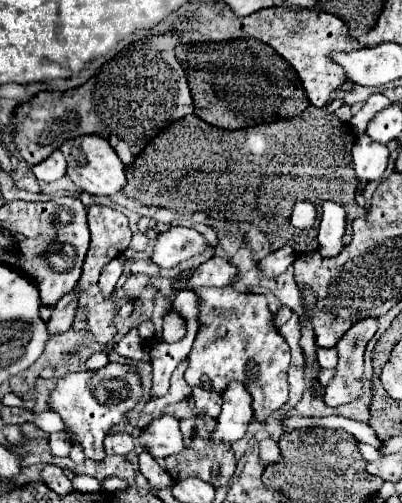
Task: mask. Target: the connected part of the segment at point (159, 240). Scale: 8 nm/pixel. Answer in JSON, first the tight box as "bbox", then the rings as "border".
{"bbox":[150,227,208,269],"border":[[[170,227],[168,231],[156,235],[150,261],[162,269],[170,269],[176,263],[186,261],[188,257],[202,253],[206,245],[208,243],[196,229]]]}

